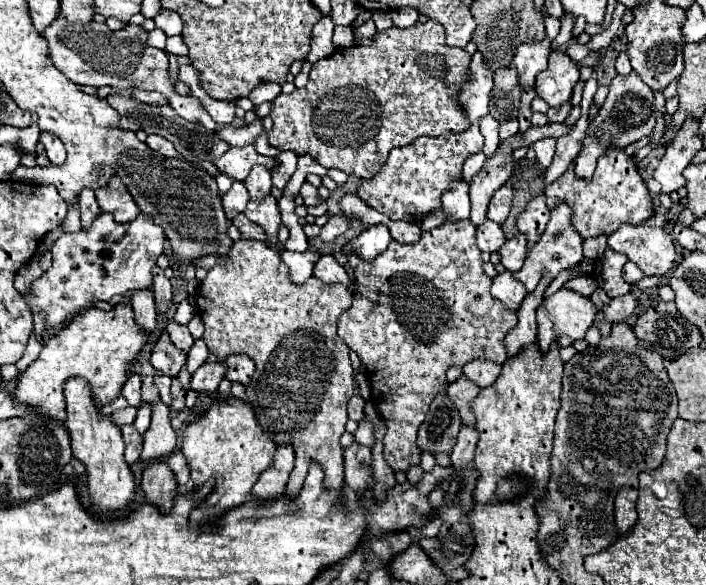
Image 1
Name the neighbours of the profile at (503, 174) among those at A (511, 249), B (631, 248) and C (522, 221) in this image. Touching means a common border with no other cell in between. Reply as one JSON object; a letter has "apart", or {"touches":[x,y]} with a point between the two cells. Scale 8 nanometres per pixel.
{"A":"apart","B":"apart","C":"apart"}

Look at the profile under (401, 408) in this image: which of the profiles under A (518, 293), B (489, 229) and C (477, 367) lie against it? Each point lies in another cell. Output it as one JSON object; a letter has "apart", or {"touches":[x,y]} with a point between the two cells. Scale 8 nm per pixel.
{"A":{"touches":[499,299]},"B":{"touches":[475,240]},"C":{"touches":[485,359]}}

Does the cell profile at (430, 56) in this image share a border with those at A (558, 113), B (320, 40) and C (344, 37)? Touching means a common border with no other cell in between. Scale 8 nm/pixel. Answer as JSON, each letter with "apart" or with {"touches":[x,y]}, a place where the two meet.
{"A":"apart","B":{"touches":[325,57]},"C":{"touches":[345,47]}}

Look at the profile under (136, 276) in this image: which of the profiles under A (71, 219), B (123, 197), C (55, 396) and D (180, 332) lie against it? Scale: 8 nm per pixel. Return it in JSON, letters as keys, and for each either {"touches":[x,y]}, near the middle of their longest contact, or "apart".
{"A":{"touches":[74,232]},"B":{"touches":[118,221]},"C":{"touches":[75,315]},"D":"apart"}

